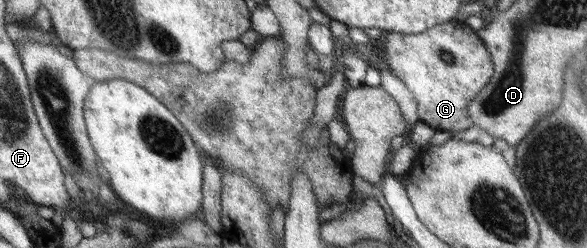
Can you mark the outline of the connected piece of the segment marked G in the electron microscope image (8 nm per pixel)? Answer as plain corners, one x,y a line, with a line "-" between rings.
454,19
421,33
384,33
383,66
397,76
417,104
417,117
436,130
462,131
473,125
467,107
491,80
492,62
469,26

